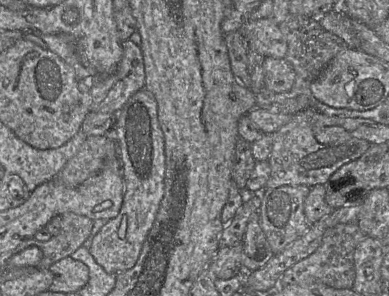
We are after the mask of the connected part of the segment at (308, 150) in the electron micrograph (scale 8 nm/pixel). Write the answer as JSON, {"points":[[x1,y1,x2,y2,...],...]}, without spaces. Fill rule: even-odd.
{"points":[[312,108,300,111,294,114,287,124,273,133,273,144,268,159,271,174,266,183,266,189,284,185,313,187,317,184,325,184,342,165,358,159,370,147,370,142,358,138,331,143,318,142,312,129,312,117,316,112,318,111]]}

